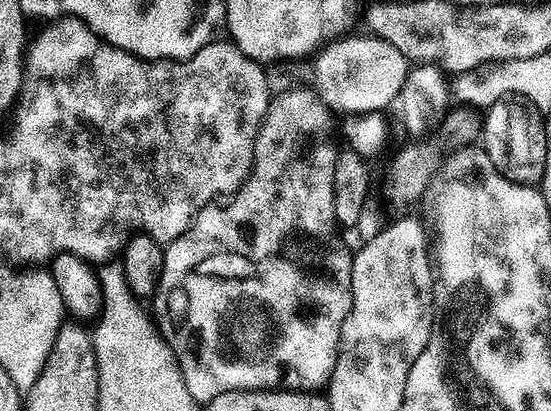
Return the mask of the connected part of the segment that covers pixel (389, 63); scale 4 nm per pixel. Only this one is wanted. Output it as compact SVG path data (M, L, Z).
M361 32L358 38L349 37L338 36L326 41L316 51L317 67L313 70L312 89L324 106L341 116L381 112L392 107L395 96L399 96L399 88L403 88L403 80L411 65L409 59L403 56L403 52L399 52L399 48L387 44L387 40L382 38L372 37L365 32Z

